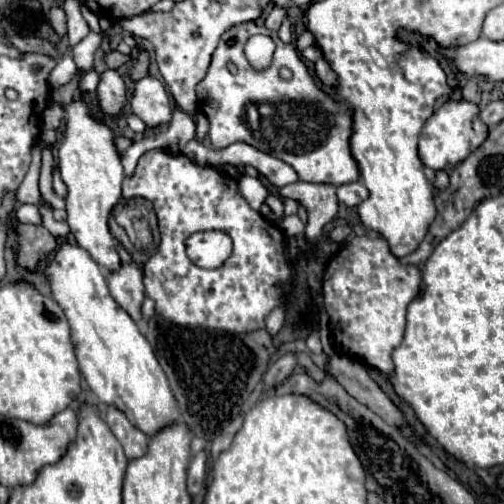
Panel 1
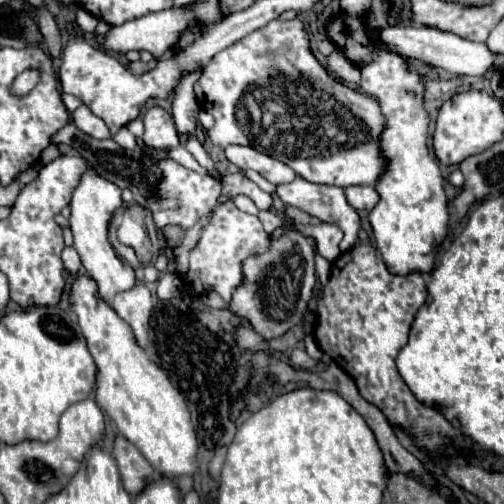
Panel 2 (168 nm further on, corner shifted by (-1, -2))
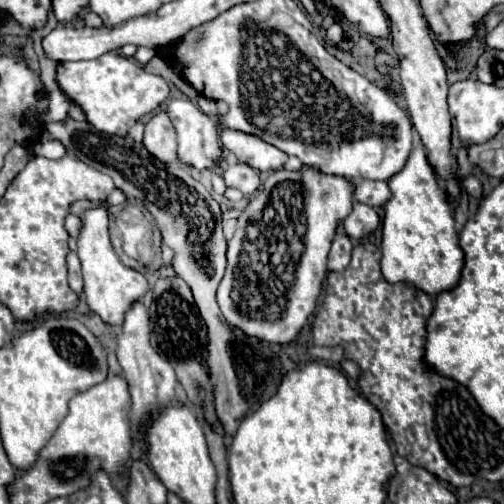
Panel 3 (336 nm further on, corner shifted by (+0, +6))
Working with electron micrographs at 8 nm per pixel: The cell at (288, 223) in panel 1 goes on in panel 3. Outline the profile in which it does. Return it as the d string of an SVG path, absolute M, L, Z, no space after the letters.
M339 232L333 240L333 246L331 246L327 269L333 272L343 272L343 268L349 264L351 260L351 250L353 250L353 244L349 240L349 236L345 236L343 232Z

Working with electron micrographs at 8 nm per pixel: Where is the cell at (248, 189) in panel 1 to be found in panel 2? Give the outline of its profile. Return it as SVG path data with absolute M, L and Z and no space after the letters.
M236 196L234 198L234 204L242 210L242 212L248 212L248 214L258 214L258 208L256 208L256 204L248 198L248 196Z

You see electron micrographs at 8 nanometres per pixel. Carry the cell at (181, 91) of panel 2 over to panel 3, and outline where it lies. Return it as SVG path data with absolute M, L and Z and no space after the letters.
M171 100L167 104L167 116L171 118L175 130L177 130L177 138L179 138L179 152L177 158L187 164L193 166L197 170L217 170L219 168L219 158L221 158L221 146L219 146L219 130L217 130L217 122L215 118L203 114L199 110L197 104L189 102L189 100Z

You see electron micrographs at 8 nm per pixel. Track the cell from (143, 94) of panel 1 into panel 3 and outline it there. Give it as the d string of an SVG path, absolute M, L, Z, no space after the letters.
M165 112L155 114L145 124L143 146L163 164L171 164L177 160L177 134Z

